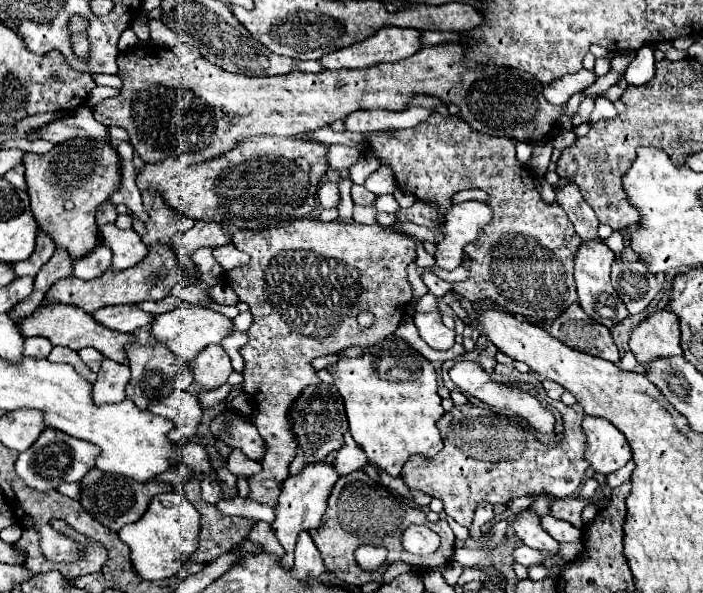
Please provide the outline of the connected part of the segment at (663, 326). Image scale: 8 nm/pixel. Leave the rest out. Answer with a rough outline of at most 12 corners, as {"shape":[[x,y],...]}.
{"shape":[[655,311],[637,325],[629,347],[643,367],[683,353],[679,317]]}

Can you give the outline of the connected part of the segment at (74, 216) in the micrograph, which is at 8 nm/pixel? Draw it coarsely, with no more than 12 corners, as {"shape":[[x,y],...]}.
{"shape":[[105,139],[25,153],[39,227],[73,259],[99,245],[97,205],[121,187]]}

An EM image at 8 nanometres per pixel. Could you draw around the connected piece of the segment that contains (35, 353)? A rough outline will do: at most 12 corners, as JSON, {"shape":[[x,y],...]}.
{"shape":[[43,337],[25,339],[23,355],[47,357],[53,345]]}

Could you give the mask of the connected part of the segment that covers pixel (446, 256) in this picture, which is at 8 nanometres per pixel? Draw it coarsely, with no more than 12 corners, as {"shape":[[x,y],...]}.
{"shape":[[465,201],[439,213],[445,239],[435,261],[453,271],[465,245],[493,219],[487,203]]}

